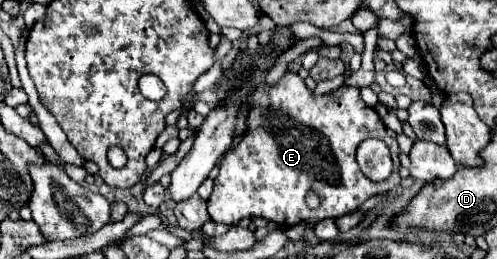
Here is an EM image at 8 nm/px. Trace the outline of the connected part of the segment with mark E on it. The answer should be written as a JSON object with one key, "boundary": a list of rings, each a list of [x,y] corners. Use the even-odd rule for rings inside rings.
{"boundary":[[[286,72],[280,82],[268,86],[258,84],[256,92],[248,96],[248,116],[246,116],[246,132],[242,142],[230,148],[220,160],[220,174],[214,180],[212,196],[208,198],[208,214],[214,222],[234,226],[242,218],[266,218],[274,220],[278,226],[294,226],[300,222],[318,222],[324,218],[344,216],[350,210],[356,210],[368,198],[394,190],[400,184],[400,160],[398,160],[398,142],[386,134],[386,128],[380,116],[362,102],[358,88],[342,86],[334,90],[334,94],[314,94],[306,88],[304,80],[296,72]],[[366,138],[378,138],[388,144],[392,152],[392,174],[384,182],[368,180],[356,162],[356,148]],[[314,192],[320,198],[320,206],[310,210],[306,204],[306,194]]]}

